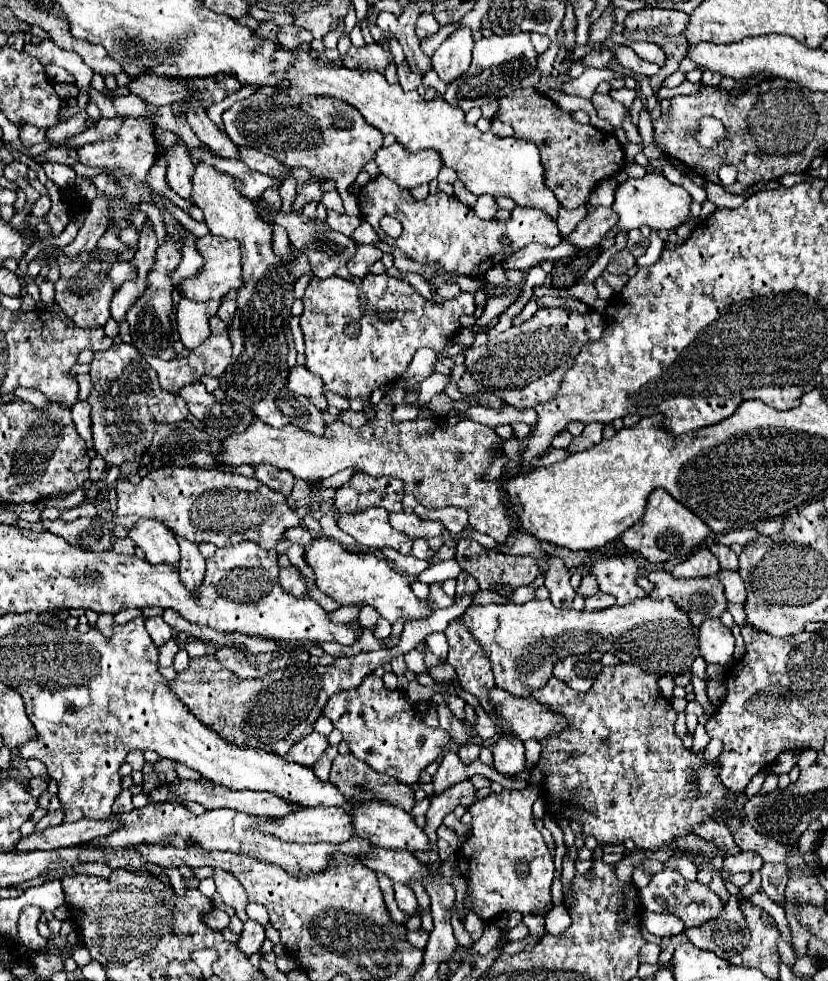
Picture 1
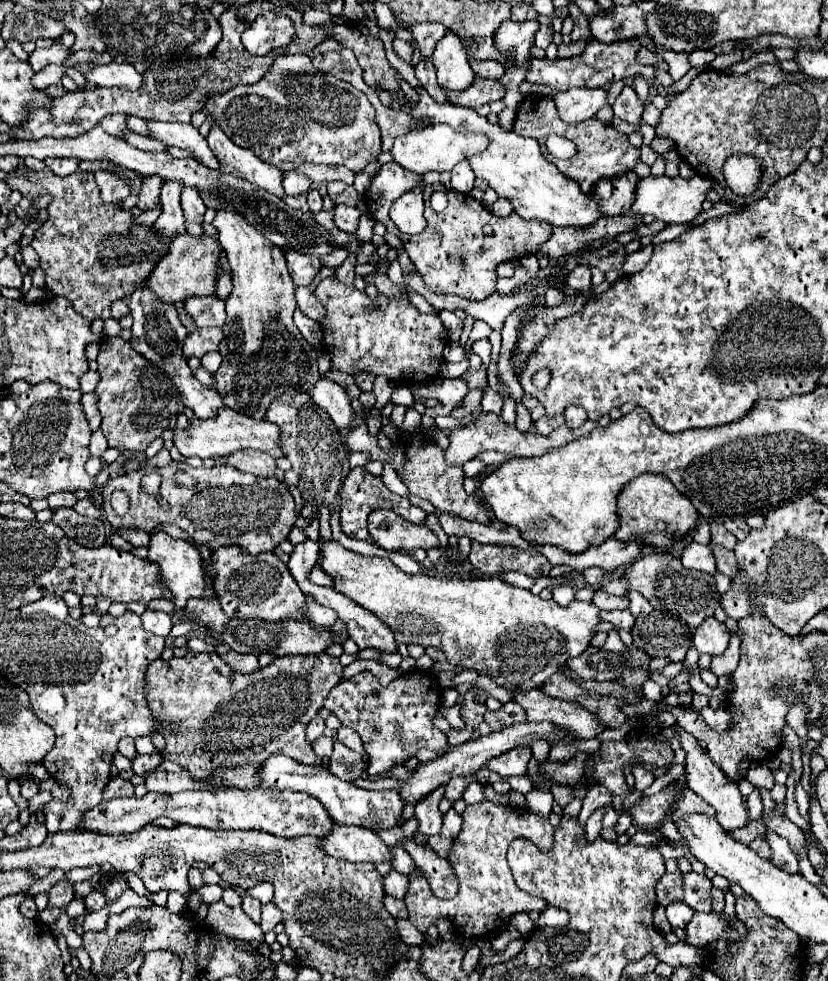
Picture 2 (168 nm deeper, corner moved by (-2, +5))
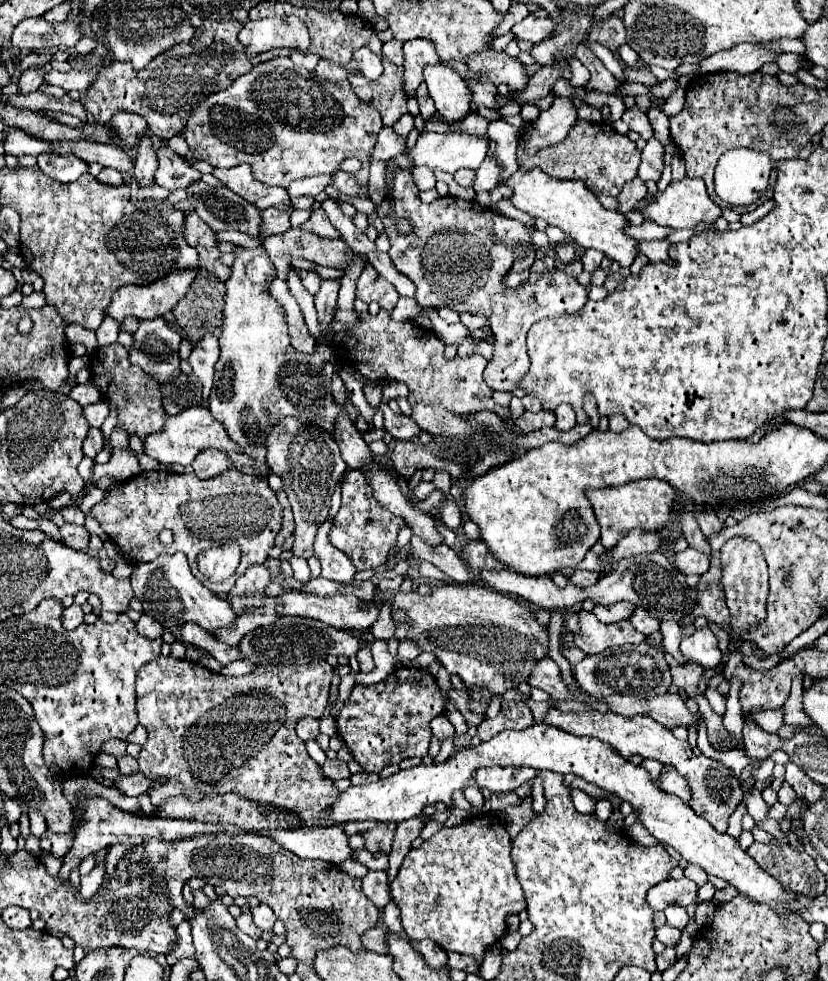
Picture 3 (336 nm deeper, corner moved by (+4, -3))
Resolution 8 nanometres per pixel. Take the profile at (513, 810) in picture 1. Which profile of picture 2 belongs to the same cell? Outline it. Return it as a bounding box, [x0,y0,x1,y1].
[405,801,555,937]

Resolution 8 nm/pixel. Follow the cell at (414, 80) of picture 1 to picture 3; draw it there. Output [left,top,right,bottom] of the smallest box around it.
[383,39,403,65]

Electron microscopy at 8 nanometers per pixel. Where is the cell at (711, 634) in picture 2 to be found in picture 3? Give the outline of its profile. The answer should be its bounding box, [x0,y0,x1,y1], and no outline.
[681,627,721,669]

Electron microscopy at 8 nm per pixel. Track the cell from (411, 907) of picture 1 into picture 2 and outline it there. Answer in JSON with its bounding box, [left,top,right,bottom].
[383,869,409,899]

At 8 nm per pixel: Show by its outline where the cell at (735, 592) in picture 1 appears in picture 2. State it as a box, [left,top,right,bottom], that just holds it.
[711,545,737,579]

